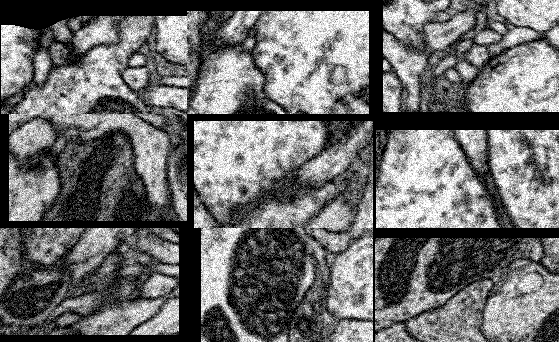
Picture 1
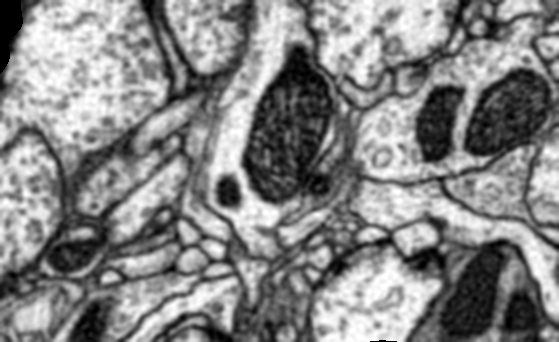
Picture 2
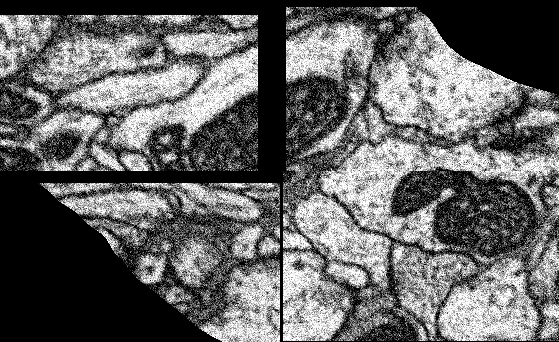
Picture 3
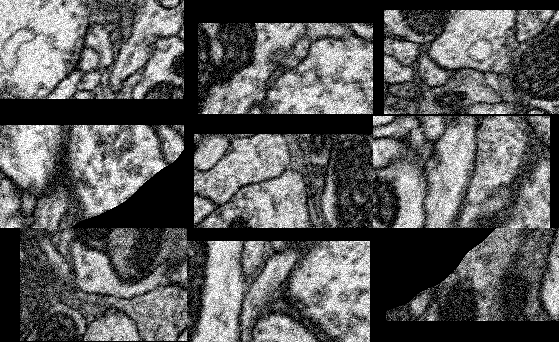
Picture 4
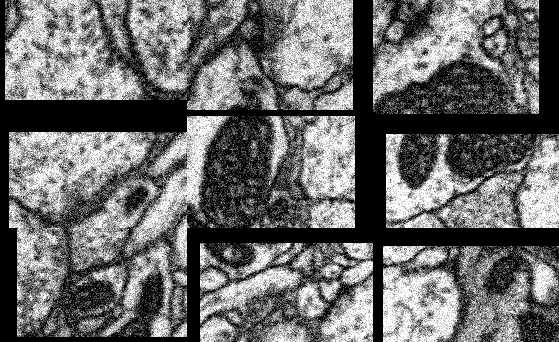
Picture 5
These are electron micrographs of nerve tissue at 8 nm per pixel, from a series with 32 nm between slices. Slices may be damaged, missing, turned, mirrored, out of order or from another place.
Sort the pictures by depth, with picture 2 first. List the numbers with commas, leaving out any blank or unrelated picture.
2, 1, 4, 3, 5

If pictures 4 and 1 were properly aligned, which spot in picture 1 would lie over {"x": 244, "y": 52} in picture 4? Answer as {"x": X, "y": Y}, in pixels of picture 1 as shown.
{"x": 400, "y": 247}

